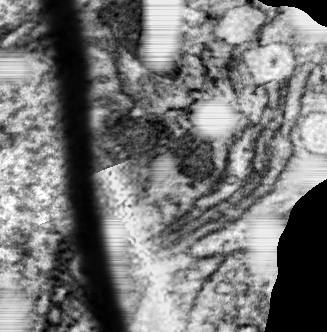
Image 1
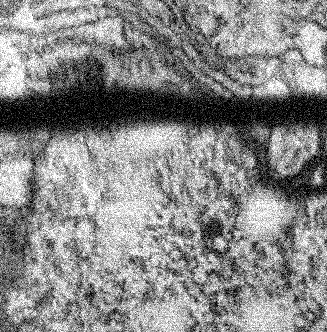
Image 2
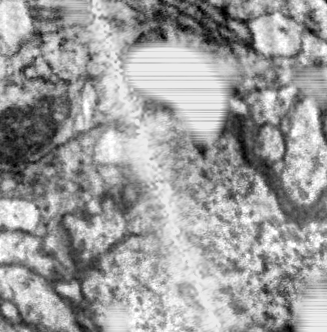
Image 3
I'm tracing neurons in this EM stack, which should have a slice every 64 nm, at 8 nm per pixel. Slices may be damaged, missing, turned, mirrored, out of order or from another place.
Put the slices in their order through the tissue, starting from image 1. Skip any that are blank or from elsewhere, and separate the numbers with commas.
1, 3, 2

